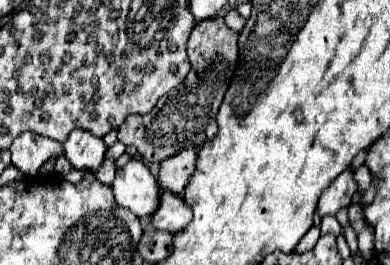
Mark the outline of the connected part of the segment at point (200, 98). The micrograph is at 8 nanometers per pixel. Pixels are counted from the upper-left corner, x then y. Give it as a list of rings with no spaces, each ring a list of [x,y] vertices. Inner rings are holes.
[[[224,18],[202,20],[190,34],[188,56],[192,70],[188,72],[182,86],[162,96],[154,110],[148,112],[146,116],[130,114],[126,122],[118,128],[118,140],[126,146],[134,146],[142,160],[150,164],[152,162],[160,164],[162,160],[178,154],[188,146],[198,146],[196,140],[200,138],[200,134],[202,144],[216,136],[218,132],[216,114],[228,90],[238,60],[238,34],[224,24]]]

